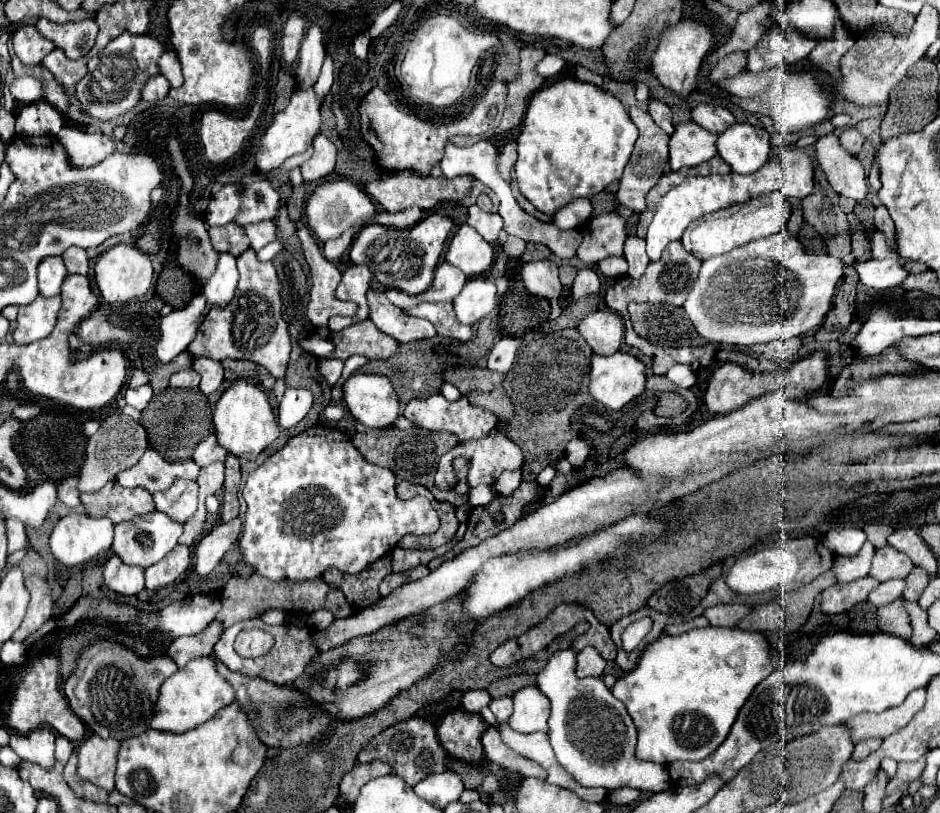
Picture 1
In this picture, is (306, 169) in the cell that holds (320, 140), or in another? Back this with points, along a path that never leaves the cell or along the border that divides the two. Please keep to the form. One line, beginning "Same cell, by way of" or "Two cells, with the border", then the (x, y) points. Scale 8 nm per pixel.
Same cell, by way of (310, 172)

